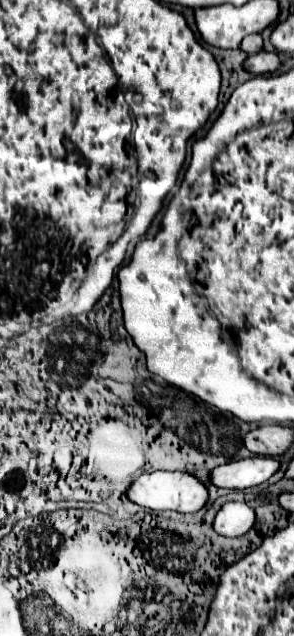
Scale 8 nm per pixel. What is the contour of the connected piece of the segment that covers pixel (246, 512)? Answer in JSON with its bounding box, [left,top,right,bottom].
[213,502,255,538]

